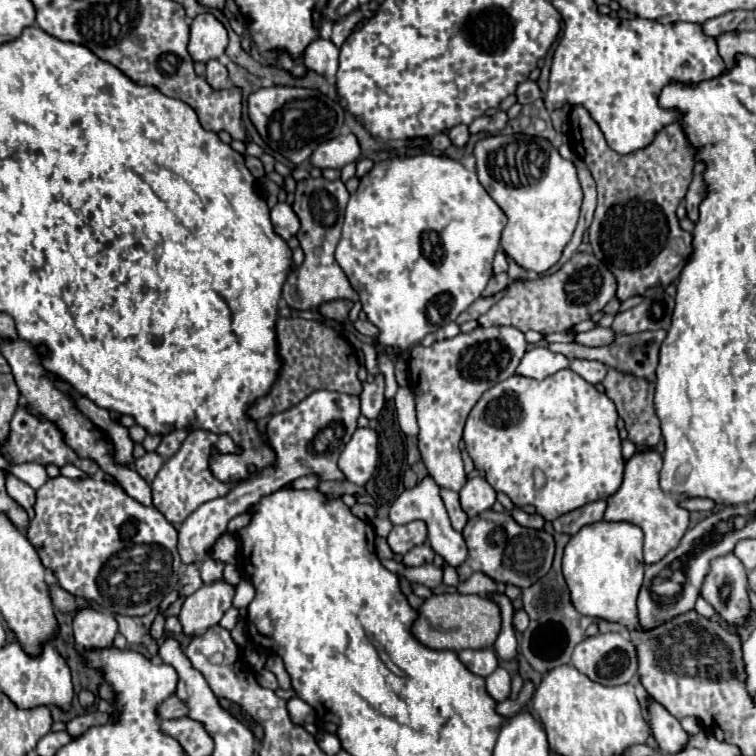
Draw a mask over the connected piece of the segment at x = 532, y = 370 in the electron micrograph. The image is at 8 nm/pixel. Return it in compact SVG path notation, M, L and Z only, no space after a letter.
M534 346L524 354L520 366L516 368L516 374L542 380L550 374L556 374L562 368L568 368L568 364L570 360L564 358L562 354L552 354L546 346Z

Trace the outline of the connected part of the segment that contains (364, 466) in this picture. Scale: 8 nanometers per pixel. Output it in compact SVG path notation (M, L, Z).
M358 428L340 454L338 468L348 482L364 486L378 464L378 436L372 428Z

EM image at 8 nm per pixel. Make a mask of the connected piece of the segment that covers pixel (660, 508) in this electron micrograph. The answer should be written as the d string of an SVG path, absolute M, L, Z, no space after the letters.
M644 450L634 454L626 462L624 482L620 490L608 498L608 508L604 514L606 522L630 522L642 528L646 564L654 564L662 560L670 550L674 550L688 528L688 510L680 508L678 500L664 494L658 484L660 468L662 468L662 456L656 450Z

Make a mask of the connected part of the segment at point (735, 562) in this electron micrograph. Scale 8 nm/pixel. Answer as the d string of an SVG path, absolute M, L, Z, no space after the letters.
M734 554L712 560L708 578L702 586L702 598L710 602L716 614L720 614L728 626L746 626L748 612L752 610L748 598L748 580L744 564Z

